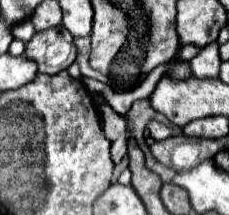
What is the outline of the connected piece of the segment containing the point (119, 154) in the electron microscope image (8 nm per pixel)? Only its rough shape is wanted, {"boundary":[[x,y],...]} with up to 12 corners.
{"boundary":[[107,103],[101,119],[111,142],[111,158],[119,164],[127,156],[127,124]]}

